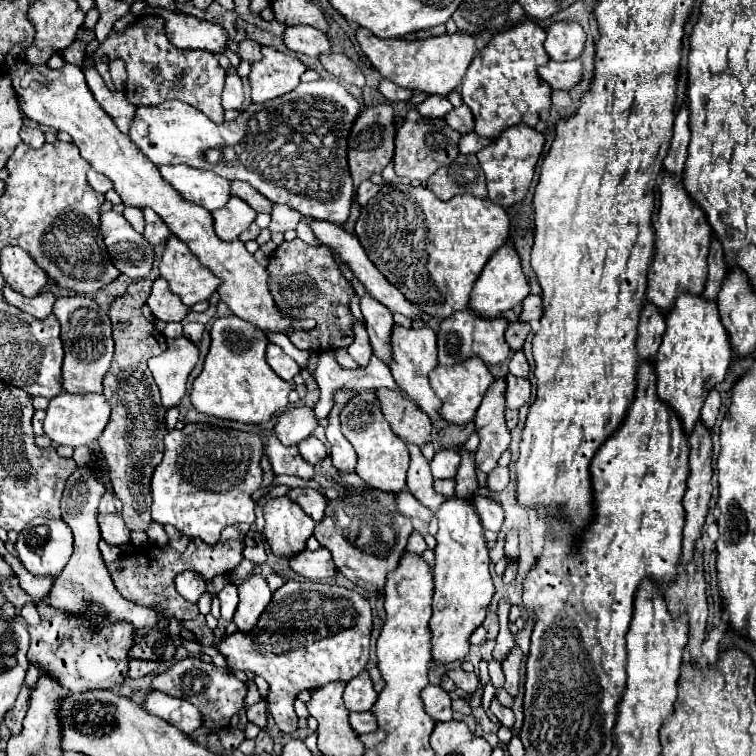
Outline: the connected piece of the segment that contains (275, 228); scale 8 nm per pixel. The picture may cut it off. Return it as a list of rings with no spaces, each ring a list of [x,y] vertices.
[[[274,205],[270,215],[272,215],[272,221],[270,221],[268,229],[272,233],[286,233],[290,229],[296,229],[296,225],[298,225],[298,221],[302,217],[296,209],[286,207],[286,205]]]

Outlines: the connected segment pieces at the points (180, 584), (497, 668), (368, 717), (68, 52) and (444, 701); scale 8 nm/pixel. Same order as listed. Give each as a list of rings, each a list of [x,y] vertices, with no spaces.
[[[184,571],[184,573],[180,573],[176,577],[176,589],[178,589],[178,593],[184,599],[192,601],[192,603],[198,601],[198,597],[204,593],[204,587],[206,587],[204,579],[198,577],[198,573],[194,573],[194,571]]]
[[[488,661],[488,669],[490,669],[490,679],[492,679],[492,687],[500,689],[504,683],[504,673],[502,673],[502,665],[496,661]]]
[[[372,711],[350,713],[350,725],[352,725],[352,729],[354,729],[358,735],[364,735],[364,733],[370,733],[370,731],[376,731],[376,729],[378,729],[376,717],[374,717]]]
[[[74,41],[70,47],[64,49],[64,61],[78,65],[78,67],[82,67],[84,55],[86,55],[86,45],[84,45],[84,53],[80,53],[80,41]]]
[[[426,685],[420,693],[424,711],[436,721],[436,723],[446,723],[452,719],[452,709],[450,709],[450,695],[442,687]]]

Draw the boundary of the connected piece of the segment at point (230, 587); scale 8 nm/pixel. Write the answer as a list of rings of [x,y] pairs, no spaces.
[[[228,583],[218,593],[218,599],[220,599],[220,607],[222,607],[222,617],[226,621],[232,621],[232,617],[236,613],[236,607],[238,607],[238,591],[236,591],[236,585],[234,583]]]

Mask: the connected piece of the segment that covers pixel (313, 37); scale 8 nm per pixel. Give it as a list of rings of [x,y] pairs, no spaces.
[[[310,25],[288,27],[284,31],[284,43],[290,51],[304,53],[310,57],[318,57],[322,53],[330,53],[330,41],[324,31],[318,31]]]

